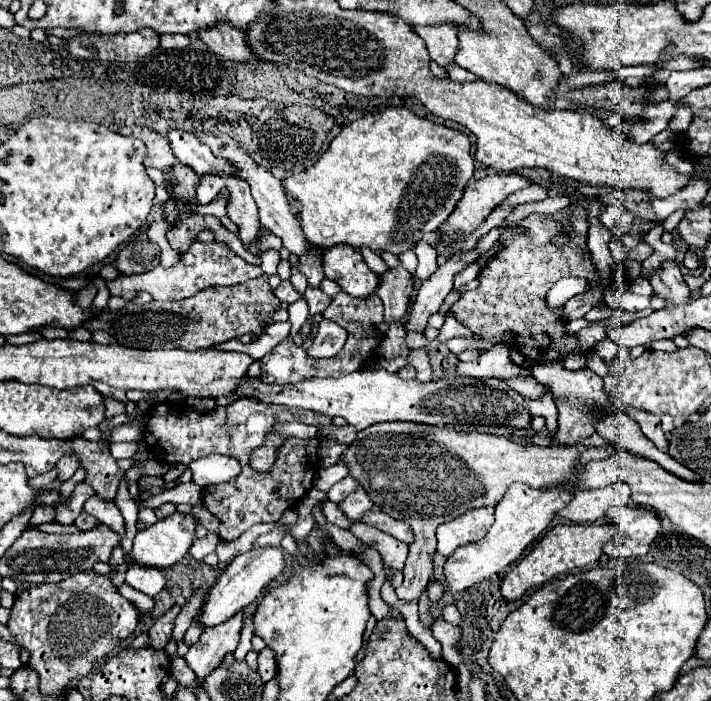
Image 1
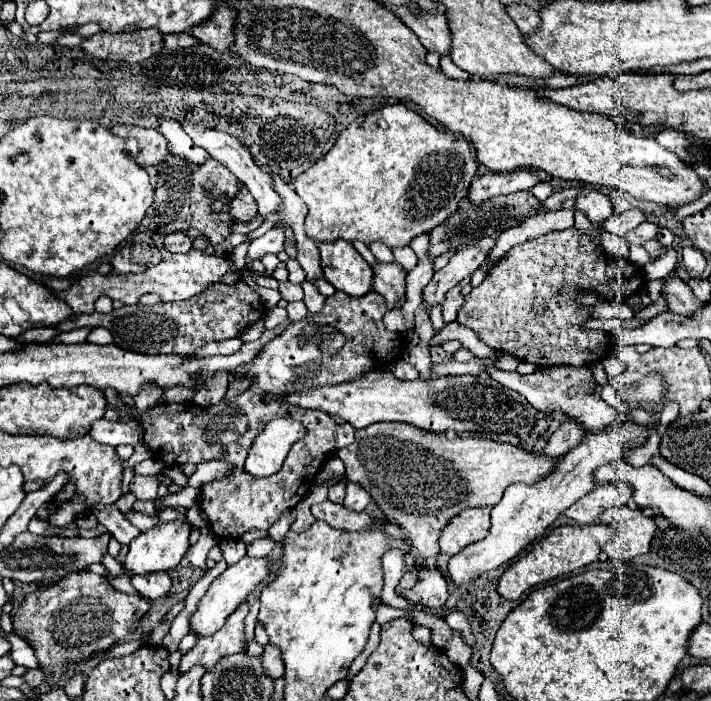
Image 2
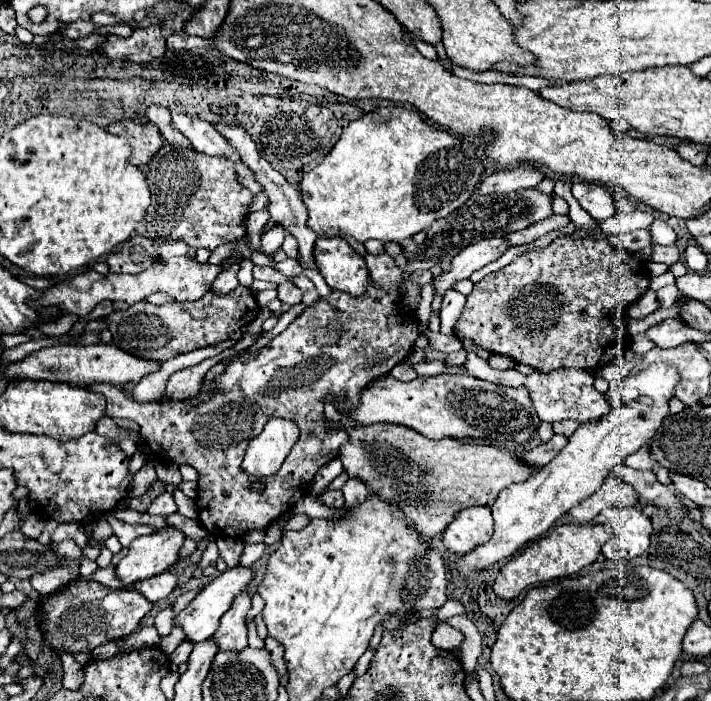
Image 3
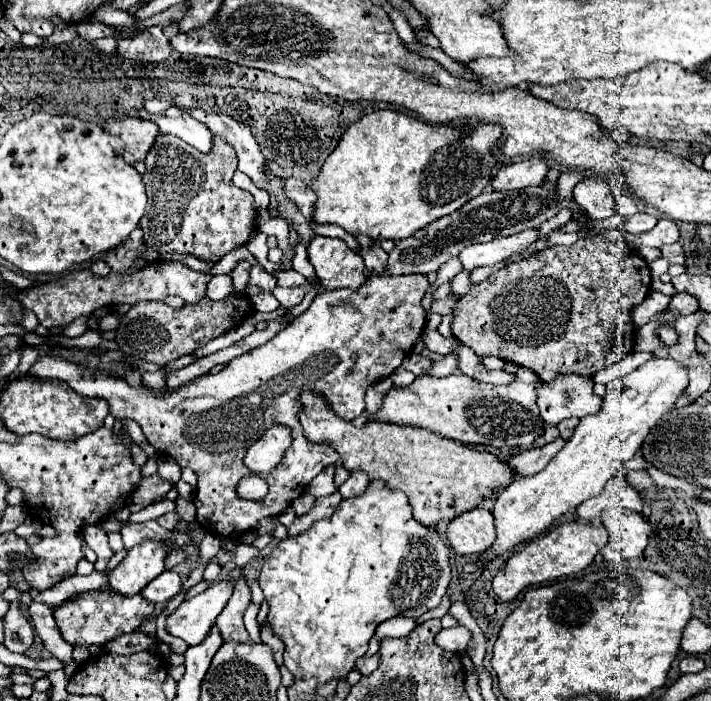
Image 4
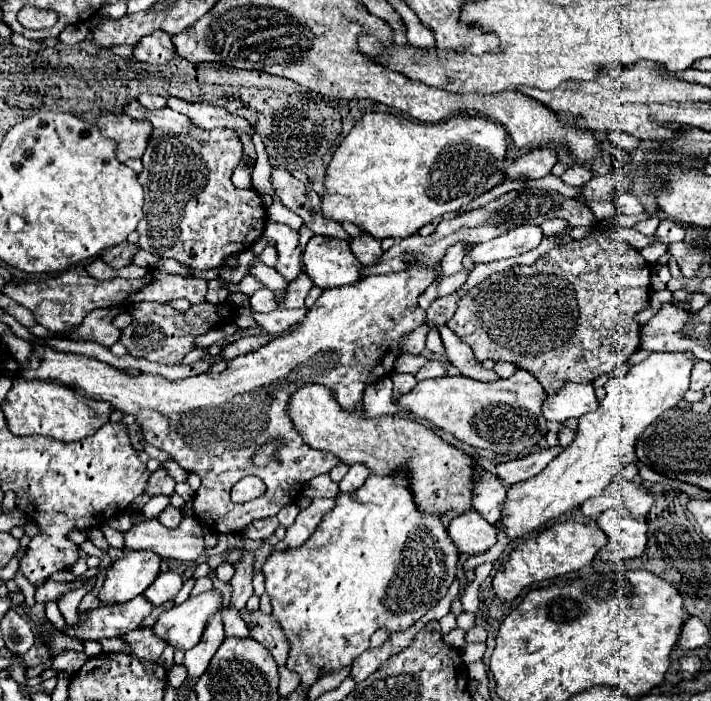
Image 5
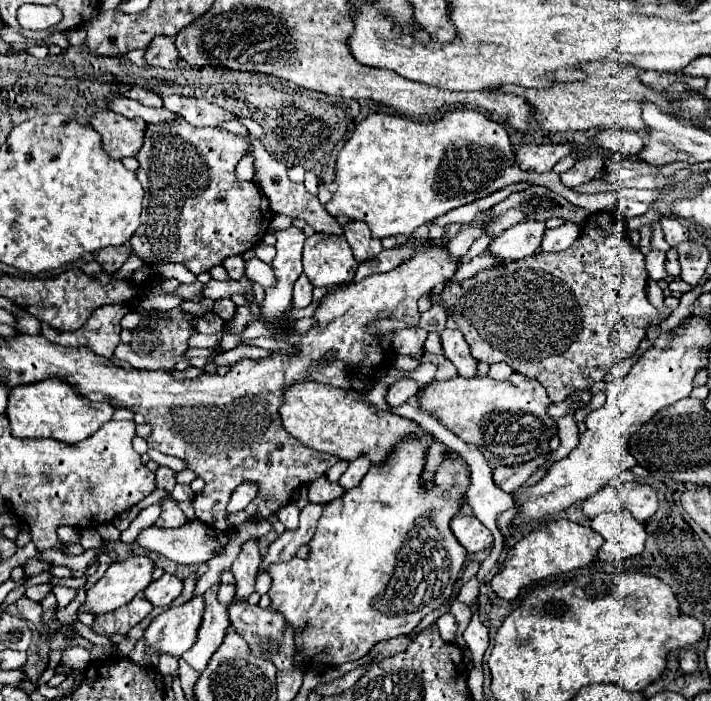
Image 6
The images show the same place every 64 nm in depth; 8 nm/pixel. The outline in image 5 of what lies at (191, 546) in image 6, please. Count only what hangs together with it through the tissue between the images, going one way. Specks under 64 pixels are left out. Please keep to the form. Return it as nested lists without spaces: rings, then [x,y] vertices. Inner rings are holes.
[[[156,518],[134,524],[124,532],[126,548],[142,550],[150,548],[162,558],[174,560],[198,560],[204,552],[204,526],[194,518],[184,518],[174,530],[162,526]]]

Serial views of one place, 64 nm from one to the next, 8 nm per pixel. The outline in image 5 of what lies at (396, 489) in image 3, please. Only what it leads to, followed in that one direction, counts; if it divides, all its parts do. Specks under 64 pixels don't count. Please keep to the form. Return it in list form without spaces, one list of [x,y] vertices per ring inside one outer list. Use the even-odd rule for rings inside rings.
[[[318,384],[300,388],[290,400],[290,418],[312,448],[336,454],[344,464],[364,464],[370,474],[390,476],[406,472],[410,480],[410,492],[416,508],[422,514],[464,514],[472,510],[474,482],[478,474],[478,460],[466,454],[462,448],[448,444],[434,430],[398,416],[378,416],[366,420],[362,412],[342,412],[332,392]]]

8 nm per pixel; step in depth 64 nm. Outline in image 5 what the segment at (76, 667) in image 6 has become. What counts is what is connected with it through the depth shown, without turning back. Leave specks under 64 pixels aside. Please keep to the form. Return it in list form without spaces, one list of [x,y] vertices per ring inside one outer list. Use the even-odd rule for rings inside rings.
[[[68,650],[64,654],[58,654],[52,658],[52,668],[54,670],[64,670],[68,674],[74,674],[80,670],[80,666],[86,662],[86,654],[84,652],[74,652]]]

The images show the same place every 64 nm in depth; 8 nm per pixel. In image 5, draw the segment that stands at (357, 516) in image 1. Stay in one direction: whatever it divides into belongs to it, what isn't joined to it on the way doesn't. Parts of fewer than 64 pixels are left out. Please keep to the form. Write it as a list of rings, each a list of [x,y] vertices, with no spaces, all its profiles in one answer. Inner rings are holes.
[[[356,464],[356,466],[350,466],[350,472],[340,480],[340,492],[342,494],[350,494],[350,492],[356,492],[364,480],[368,478],[368,468],[362,468],[362,464]]]

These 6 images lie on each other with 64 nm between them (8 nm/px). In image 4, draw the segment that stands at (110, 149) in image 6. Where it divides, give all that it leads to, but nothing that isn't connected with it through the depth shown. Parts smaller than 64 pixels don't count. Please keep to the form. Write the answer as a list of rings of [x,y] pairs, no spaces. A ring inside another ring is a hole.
[[[110,118],[104,122],[104,130],[124,140],[124,160],[128,164],[144,162],[158,136],[158,126],[140,118]]]

